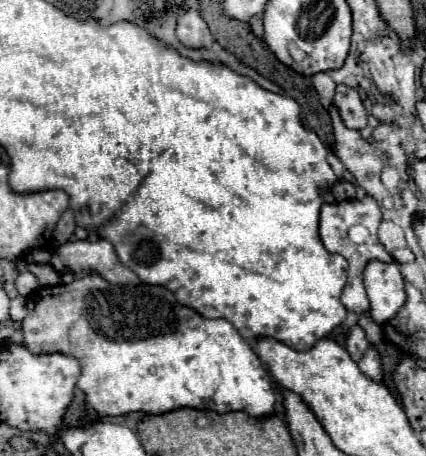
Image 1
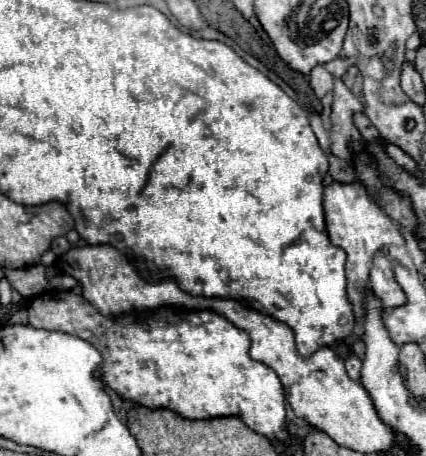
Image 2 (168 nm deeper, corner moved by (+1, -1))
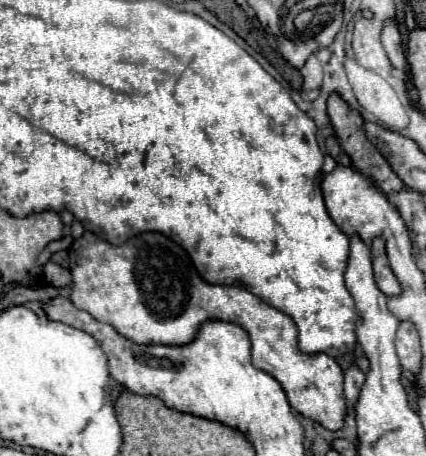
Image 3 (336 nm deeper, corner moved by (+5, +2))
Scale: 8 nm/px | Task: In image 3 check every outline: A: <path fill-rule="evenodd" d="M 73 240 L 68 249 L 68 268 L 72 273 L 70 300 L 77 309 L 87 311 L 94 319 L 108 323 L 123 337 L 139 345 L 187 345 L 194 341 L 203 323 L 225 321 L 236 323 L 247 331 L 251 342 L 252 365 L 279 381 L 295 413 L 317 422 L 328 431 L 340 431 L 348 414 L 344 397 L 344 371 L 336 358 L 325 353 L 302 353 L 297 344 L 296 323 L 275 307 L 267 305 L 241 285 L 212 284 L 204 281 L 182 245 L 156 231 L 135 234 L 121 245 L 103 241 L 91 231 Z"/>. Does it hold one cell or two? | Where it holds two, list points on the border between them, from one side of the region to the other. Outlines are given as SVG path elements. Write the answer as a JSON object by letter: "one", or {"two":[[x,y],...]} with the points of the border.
{"A":"one"}

